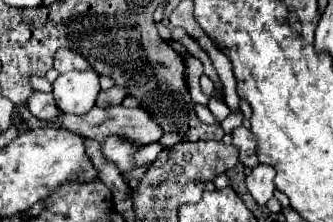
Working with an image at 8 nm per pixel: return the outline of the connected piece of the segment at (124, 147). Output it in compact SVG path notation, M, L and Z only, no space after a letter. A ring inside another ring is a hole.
M108 137L108 139L104 141L104 157L106 157L108 161L112 161L122 173L134 169L132 153L134 153L136 149L138 149L138 145L130 143L130 141L116 139L116 137Z

